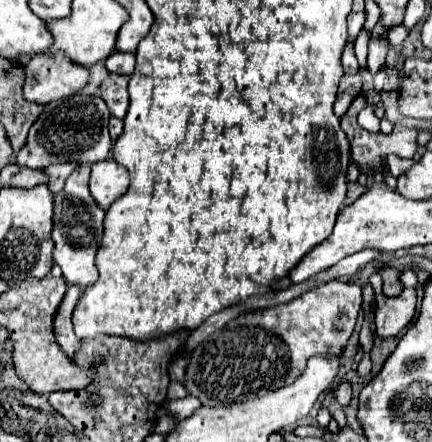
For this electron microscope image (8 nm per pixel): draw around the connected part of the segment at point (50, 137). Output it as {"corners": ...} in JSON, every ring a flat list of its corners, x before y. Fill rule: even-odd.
{"corners":[[75,94,71,98,51,102,47,104,47,110,39,116,39,120,31,126,27,144,17,154,17,166,41,170,57,162,93,164,105,160,105,156,111,150,107,124,109,124,109,108,99,96]]}

